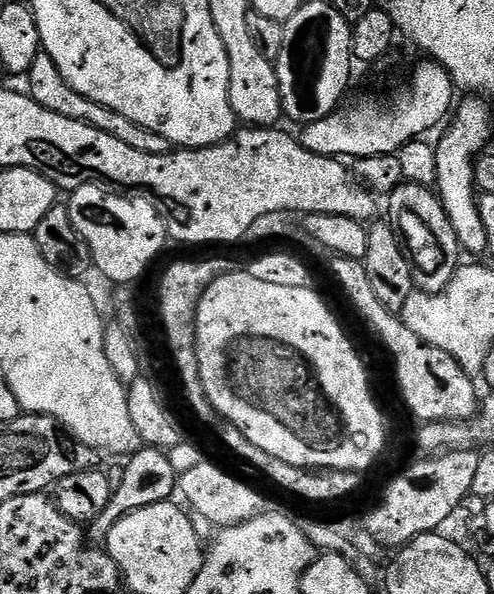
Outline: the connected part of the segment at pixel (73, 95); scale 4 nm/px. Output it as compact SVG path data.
M40 52L36 55L36 59L32 59L28 80L30 80L28 95L33 101L40 103L40 107L56 111L56 115L64 115L64 119L83 121L108 135L116 135L120 143L128 143L128 147L136 147L136 151L144 151L148 155L164 155L171 152L170 141L156 135L156 131L148 131L140 127L140 123L132 123L132 119L80 95L80 91L73 89L64 79L64 75L60 75L60 67L56 67L56 63L52 63L52 59L46 53Z

